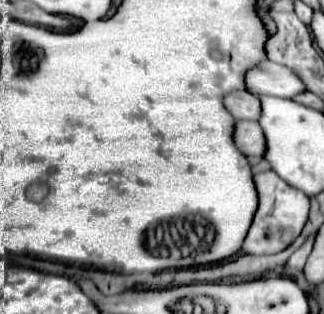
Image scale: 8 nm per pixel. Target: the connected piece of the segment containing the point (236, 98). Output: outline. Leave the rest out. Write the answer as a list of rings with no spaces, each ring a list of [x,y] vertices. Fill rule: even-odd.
[[[232,92],[224,98],[224,106],[228,108],[228,112],[238,120],[238,118],[246,118],[246,120],[256,120],[262,114],[262,104],[260,100],[250,94],[250,92]]]

